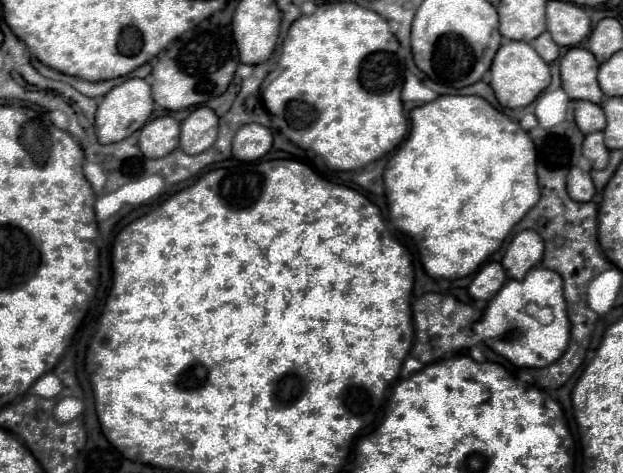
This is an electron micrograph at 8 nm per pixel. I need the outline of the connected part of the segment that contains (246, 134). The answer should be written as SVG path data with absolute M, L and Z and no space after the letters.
M245 124L233 138L233 156L243 162L263 158L273 144L273 134L261 124Z

